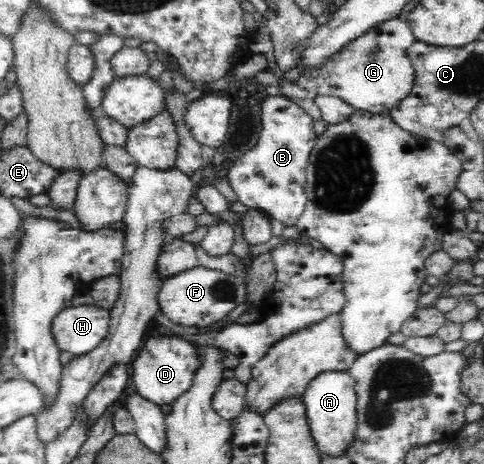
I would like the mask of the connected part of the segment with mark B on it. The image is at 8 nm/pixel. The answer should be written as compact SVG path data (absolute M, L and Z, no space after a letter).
M268 95L261 103L261 117L263 118L262 129L257 145L229 165L228 182L243 205L265 210L270 217L275 217L284 226L296 225L308 200L304 192L304 185L306 184L306 167L309 163L309 156L317 141L317 133L313 130L315 121L303 108L285 95Z

